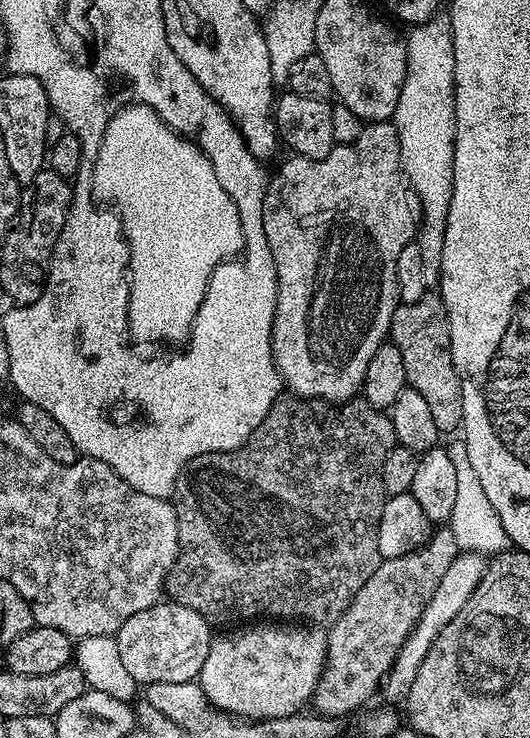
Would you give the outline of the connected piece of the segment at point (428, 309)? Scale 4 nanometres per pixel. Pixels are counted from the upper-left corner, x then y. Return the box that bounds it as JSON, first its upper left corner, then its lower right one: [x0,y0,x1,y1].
[390,294,464,434]

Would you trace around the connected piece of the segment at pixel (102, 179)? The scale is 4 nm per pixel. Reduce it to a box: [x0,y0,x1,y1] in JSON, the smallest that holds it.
[92,102,244,346]

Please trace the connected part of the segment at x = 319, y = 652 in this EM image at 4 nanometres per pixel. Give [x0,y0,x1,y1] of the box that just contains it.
[198,622,328,722]

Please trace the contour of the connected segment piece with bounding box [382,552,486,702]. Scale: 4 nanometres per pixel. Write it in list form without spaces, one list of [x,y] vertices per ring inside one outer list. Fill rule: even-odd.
[[[461,552],[454,558],[454,562],[450,562],[450,567],[446,569],[446,575],[438,582],[430,602],[426,604],[426,610],[422,610],[414,630],[410,630],[410,634],[402,642],[396,655],[396,661],[392,663],[392,669],[382,681],[382,696],[388,699],[385,701],[407,701],[410,686],[414,686],[414,678],[418,675],[418,666],[422,666],[422,658],[426,658],[430,646],[434,646],[438,634],[442,634],[442,630],[446,630],[446,626],[450,626],[454,614],[458,614],[458,610],[462,610],[462,606],[466,606],[470,594],[474,594],[478,582],[482,582],[485,567],[485,557],[480,556],[477,552]]]

